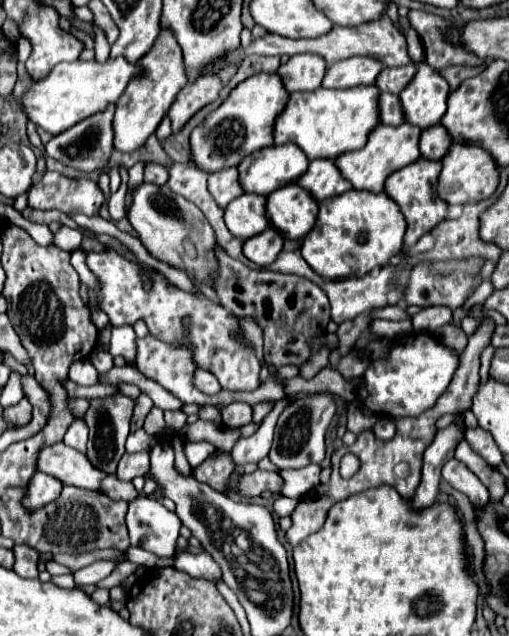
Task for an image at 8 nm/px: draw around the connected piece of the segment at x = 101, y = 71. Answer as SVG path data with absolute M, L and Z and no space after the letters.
M109 58L103 64L95 60L61 62L45 78L33 82L31 88L23 92L21 110L25 112L29 122L55 136L85 120L87 116L105 110L107 104L117 102L135 74L139 74L139 68L135 64L129 64L125 58Z

